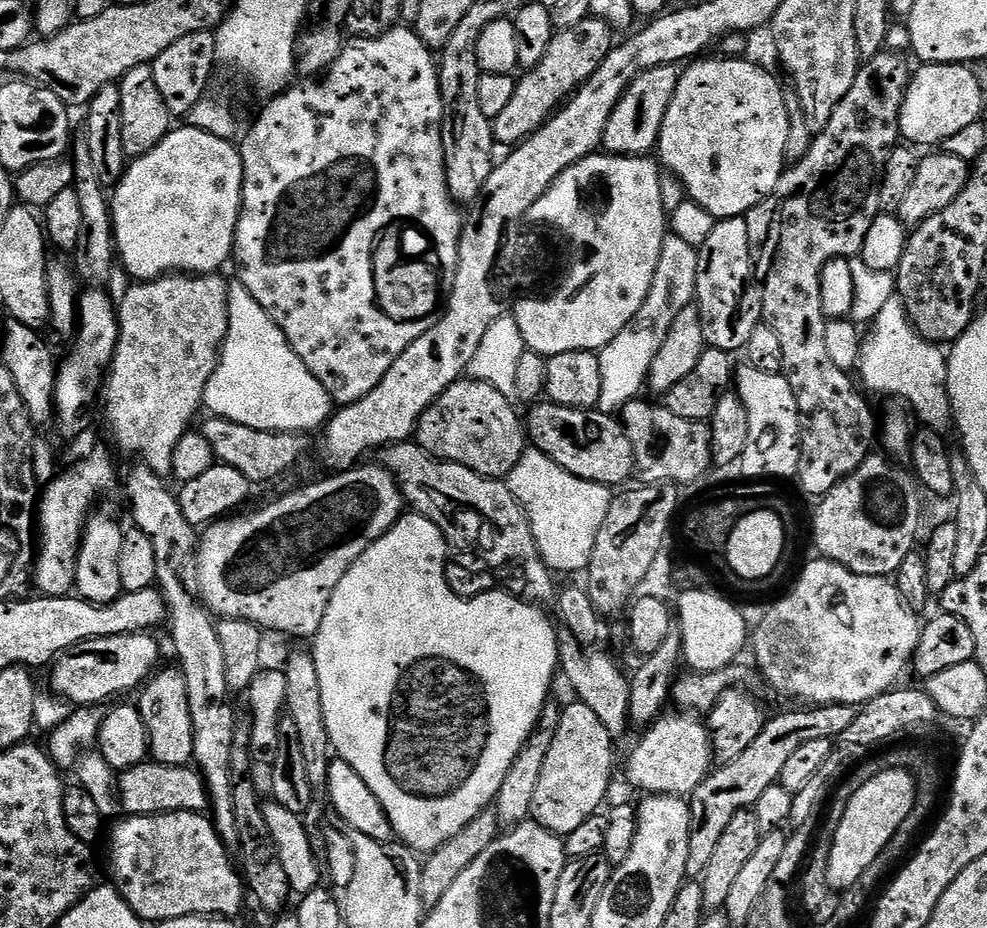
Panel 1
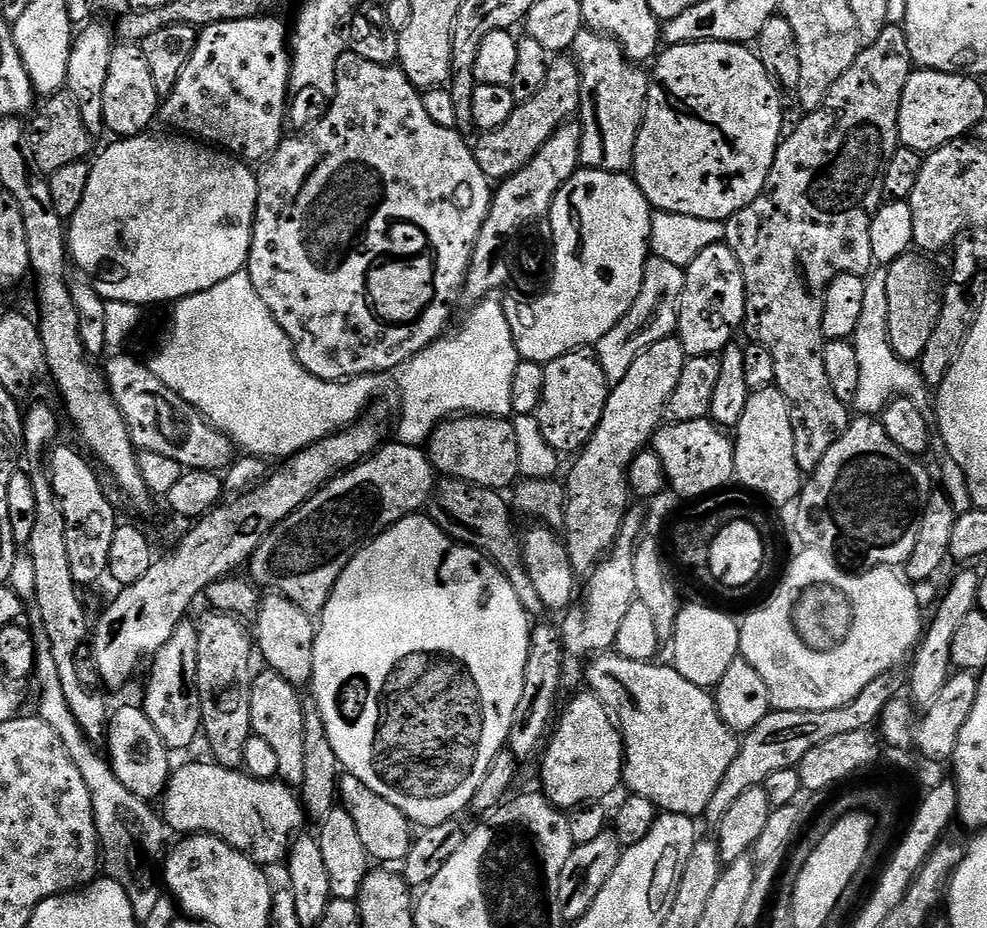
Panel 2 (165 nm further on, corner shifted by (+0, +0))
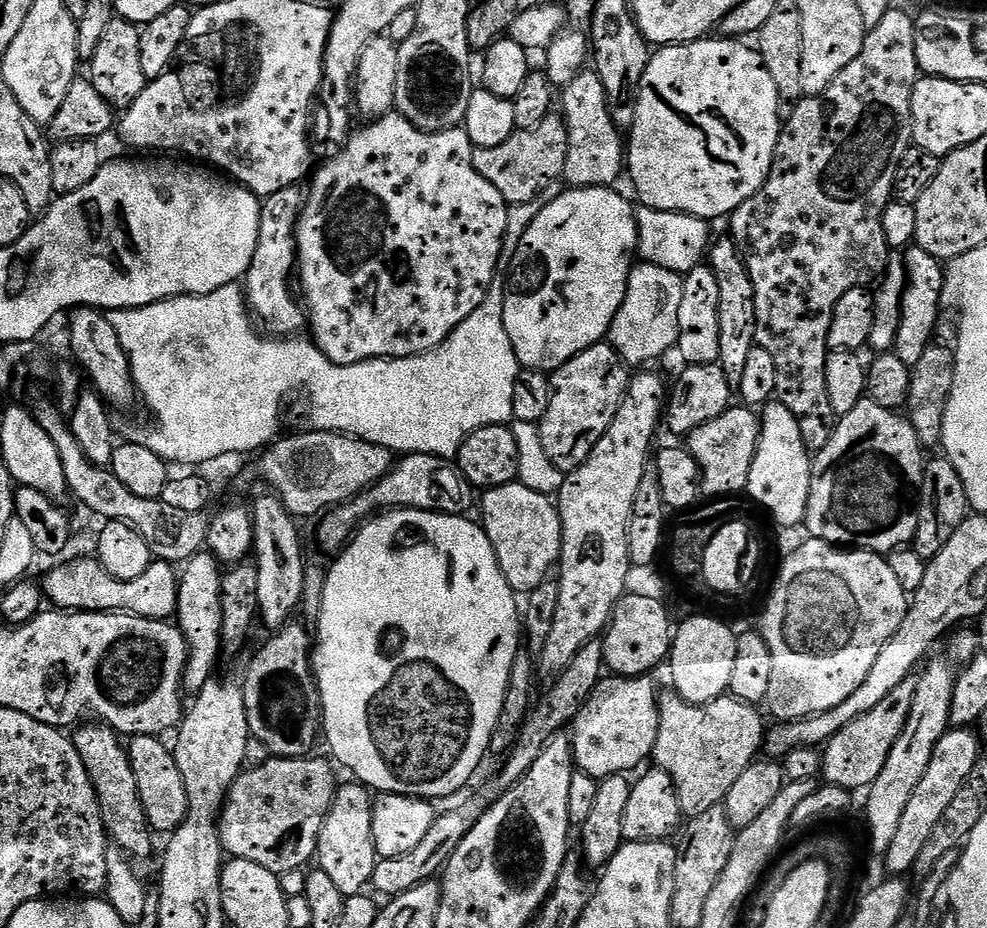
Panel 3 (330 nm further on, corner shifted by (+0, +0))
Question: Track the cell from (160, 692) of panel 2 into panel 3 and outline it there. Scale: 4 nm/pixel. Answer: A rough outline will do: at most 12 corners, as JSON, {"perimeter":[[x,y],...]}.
{"perimeter":[[183,565],[174,620],[188,643],[194,698],[222,656],[222,565]]}

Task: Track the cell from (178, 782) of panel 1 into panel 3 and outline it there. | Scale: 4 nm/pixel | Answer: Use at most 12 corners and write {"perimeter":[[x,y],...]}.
{"perimeter":[[270,758],[220,813],[229,857],[279,877],[313,863],[337,769]]}

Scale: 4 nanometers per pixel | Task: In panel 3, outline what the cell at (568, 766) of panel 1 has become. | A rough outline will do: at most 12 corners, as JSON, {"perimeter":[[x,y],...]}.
{"perimeter":[[608,674],[570,725],[572,759],[601,781],[651,757],[651,675]]}

